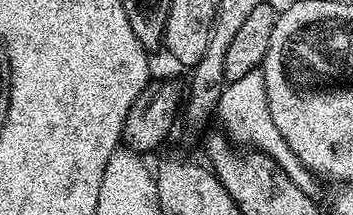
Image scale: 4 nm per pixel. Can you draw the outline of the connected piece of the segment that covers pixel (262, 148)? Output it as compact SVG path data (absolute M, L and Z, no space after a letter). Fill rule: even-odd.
M260 69L250 71L250 75L242 75L242 79L234 79L225 84L215 116L218 121L220 117L221 123L224 124L223 132L237 146L256 149L259 153L270 155L270 159L274 159L274 163L278 163L278 167L282 167L282 171L286 171L286 175L294 179L298 191L313 199L319 198L321 182L316 174L309 171L298 159L298 155L290 151L286 139L282 139L282 134L270 115L270 102L266 99L266 79Z

